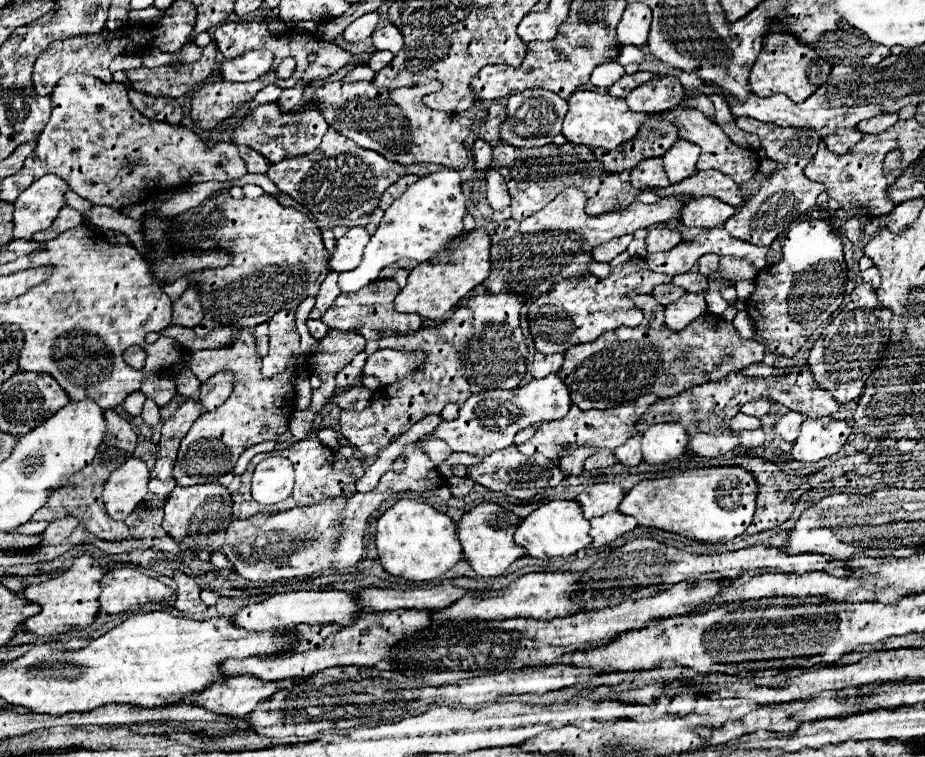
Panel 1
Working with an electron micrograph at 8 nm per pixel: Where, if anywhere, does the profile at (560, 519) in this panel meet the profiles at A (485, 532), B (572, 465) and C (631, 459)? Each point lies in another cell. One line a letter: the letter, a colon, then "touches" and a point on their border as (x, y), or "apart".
A: touches (515, 541)
B: apart
C: apart

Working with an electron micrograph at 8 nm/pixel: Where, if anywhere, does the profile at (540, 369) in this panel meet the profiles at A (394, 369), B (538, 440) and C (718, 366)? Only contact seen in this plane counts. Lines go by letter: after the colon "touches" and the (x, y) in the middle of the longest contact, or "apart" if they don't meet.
A: apart
B: apart
C: touches (562, 363)

